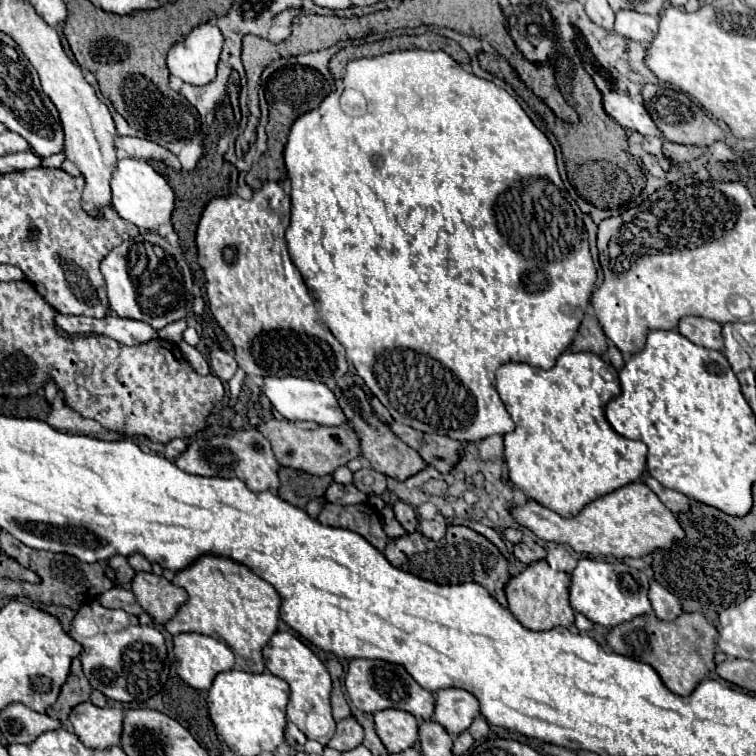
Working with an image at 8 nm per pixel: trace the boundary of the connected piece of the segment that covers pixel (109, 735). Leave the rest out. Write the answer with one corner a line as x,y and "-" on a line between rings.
82,702
70,712
74,734
92,748
108,748
120,742
124,712
118,708
98,708

